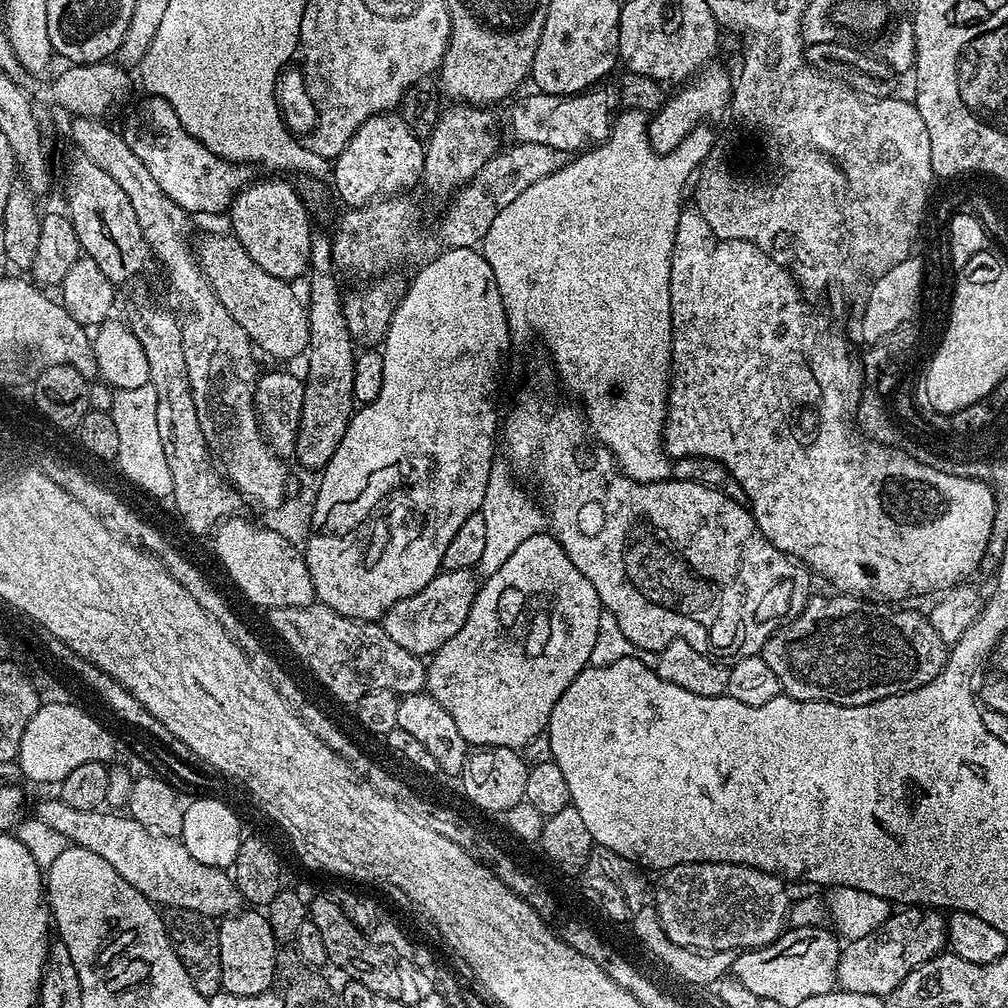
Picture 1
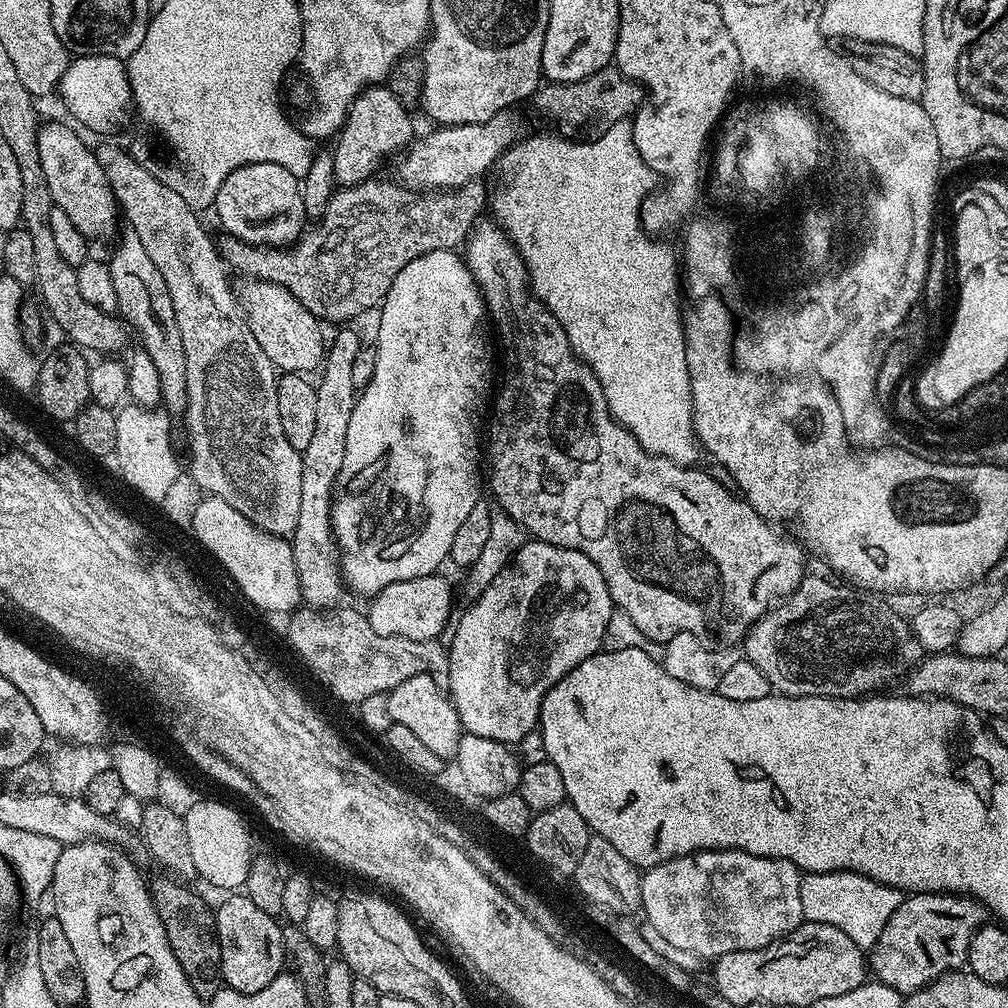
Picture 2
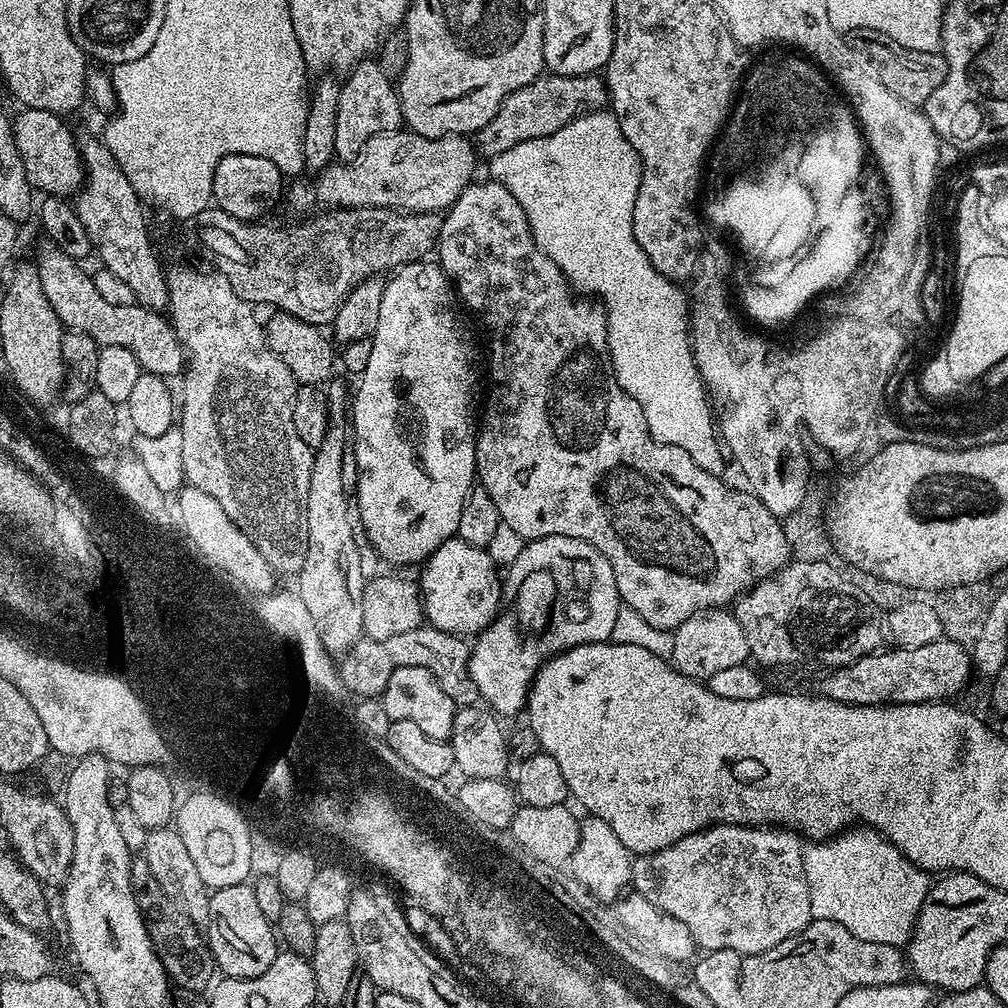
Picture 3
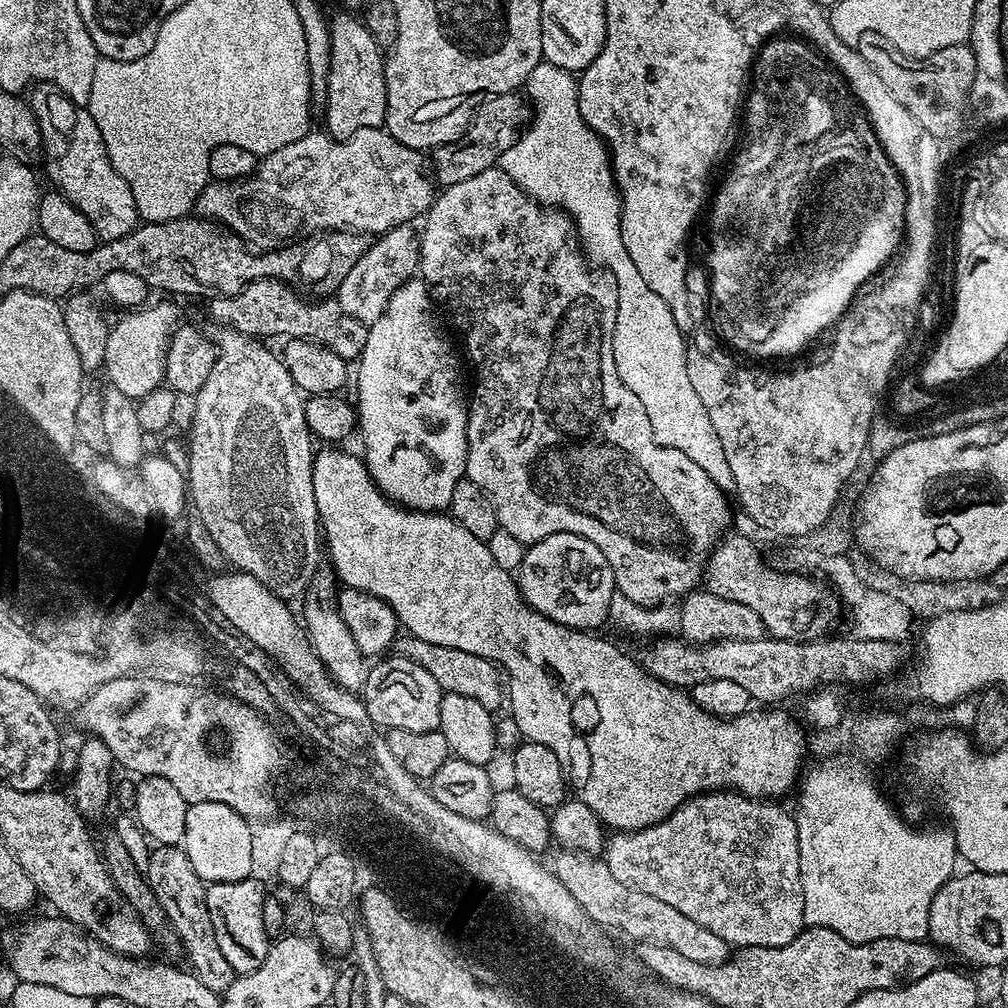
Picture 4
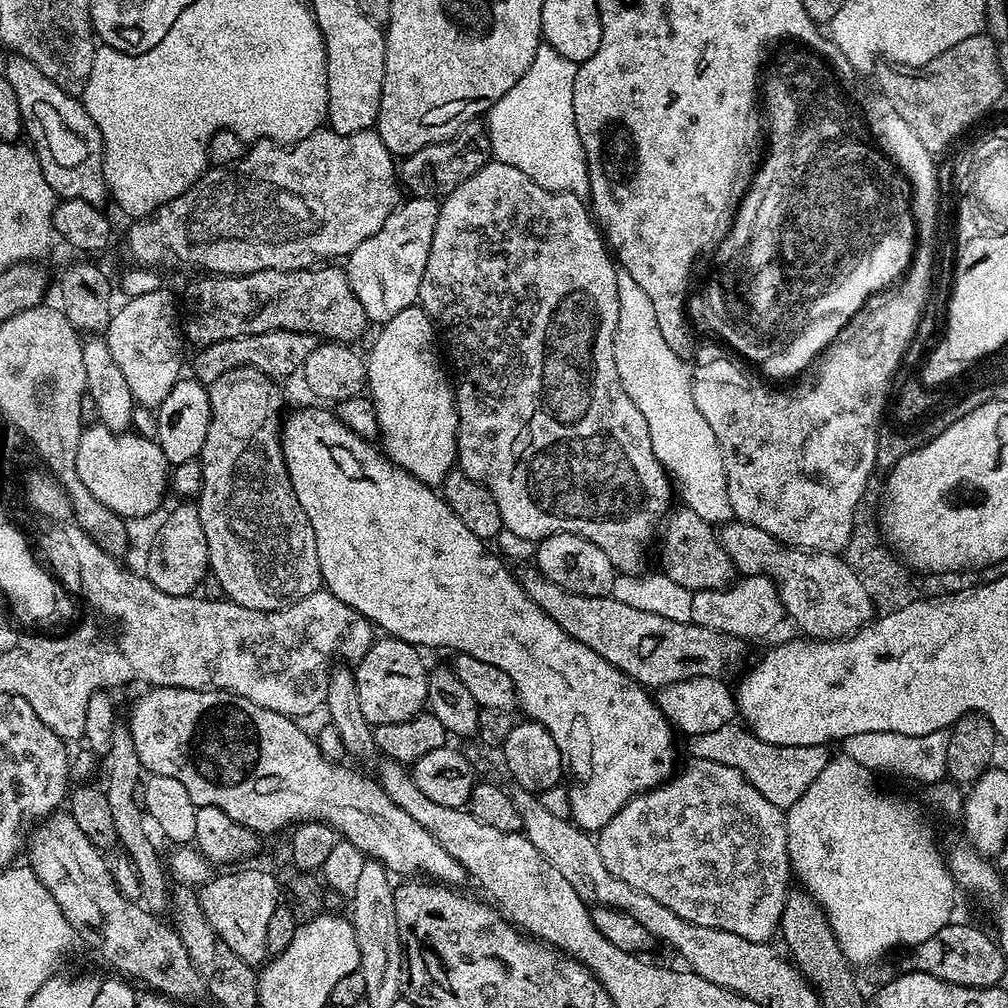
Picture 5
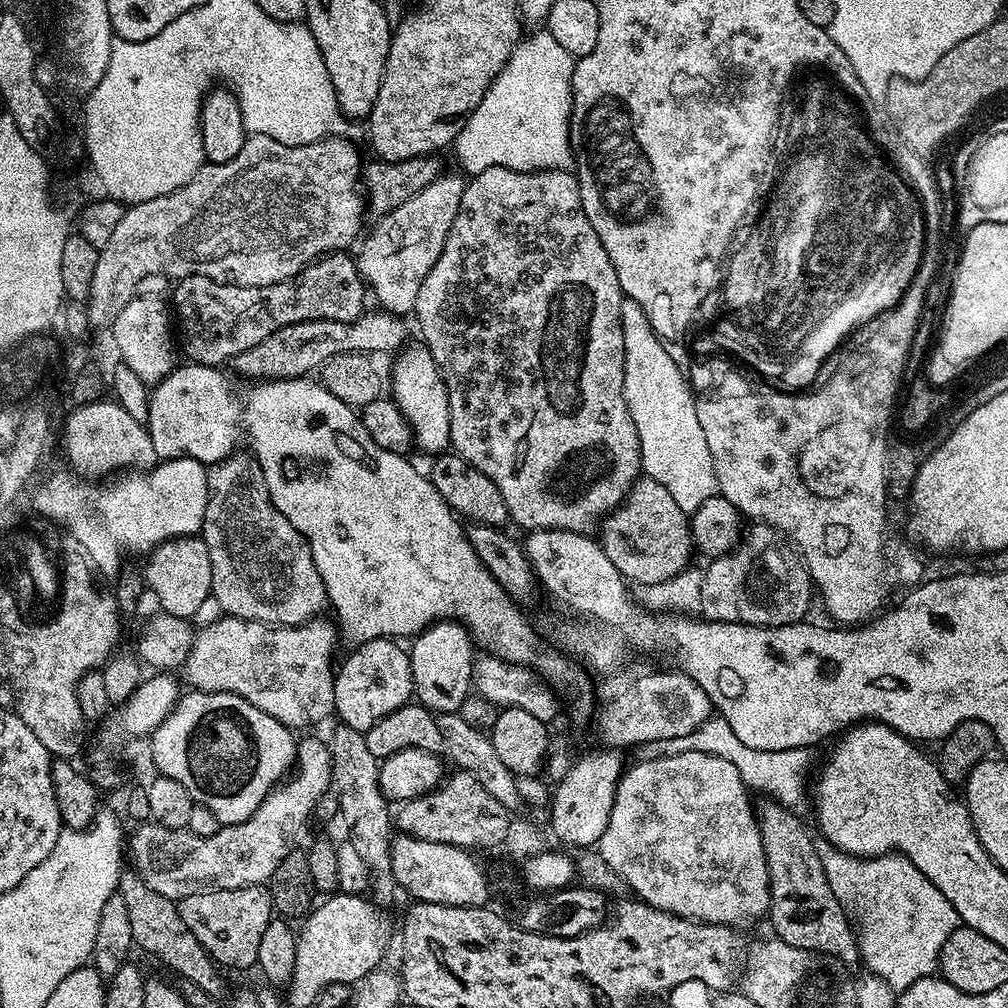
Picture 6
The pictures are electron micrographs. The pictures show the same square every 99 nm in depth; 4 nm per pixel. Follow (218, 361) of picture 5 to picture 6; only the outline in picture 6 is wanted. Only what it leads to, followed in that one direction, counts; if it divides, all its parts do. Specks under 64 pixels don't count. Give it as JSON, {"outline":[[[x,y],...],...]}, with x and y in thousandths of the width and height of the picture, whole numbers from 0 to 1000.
{"outline":[[[362,309],[361,313],[354,315],[349,321],[347,319],[331,319],[330,317],[305,317],[295,321],[285,321],[280,323],[280,327],[272,327],[272,331],[268,331],[268,335],[260,335],[260,339],[256,339],[256,343],[248,343],[248,347],[240,347],[240,351],[229,354],[228,361],[231,361],[242,372],[239,374],[249,375],[251,378],[257,379],[259,377],[287,377],[297,373],[306,373],[313,370],[310,369],[313,365],[313,368],[320,366],[321,360],[327,355],[344,349],[356,349],[358,351],[370,351],[369,349],[396,350],[406,336],[406,334],[404,335],[405,329],[401,326],[400,319],[397,318],[400,316],[387,310],[372,309]]]}

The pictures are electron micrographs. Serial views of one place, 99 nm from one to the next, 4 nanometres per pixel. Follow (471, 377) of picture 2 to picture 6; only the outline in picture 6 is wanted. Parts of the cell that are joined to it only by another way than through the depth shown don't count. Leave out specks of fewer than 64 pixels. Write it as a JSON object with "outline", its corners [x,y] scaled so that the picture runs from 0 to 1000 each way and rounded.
{"outline":[[[406,340],[397,346],[389,361],[388,396],[393,398],[400,411],[408,419],[411,440],[421,448],[437,450],[446,440],[446,399],[442,383],[427,347],[420,340]]]}

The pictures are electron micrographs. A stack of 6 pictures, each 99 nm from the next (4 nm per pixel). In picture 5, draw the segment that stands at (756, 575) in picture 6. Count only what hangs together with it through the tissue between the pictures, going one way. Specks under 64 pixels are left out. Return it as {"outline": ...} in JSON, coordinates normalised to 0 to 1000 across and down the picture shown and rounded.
{"outline":[[[739,570],[721,583],[703,583],[697,587],[688,587],[685,609],[688,619],[716,627],[719,631],[732,631],[739,637],[764,630],[780,615],[778,598],[774,595],[774,588],[770,586],[770,578],[763,571]]]}

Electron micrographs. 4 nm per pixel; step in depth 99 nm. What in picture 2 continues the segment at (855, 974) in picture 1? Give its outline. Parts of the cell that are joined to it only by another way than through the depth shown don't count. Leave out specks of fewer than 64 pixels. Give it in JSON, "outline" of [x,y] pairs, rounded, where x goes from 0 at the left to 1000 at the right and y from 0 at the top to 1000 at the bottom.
{"outline":[[[906,885],[894,892],[891,903],[883,907],[879,923],[863,941],[863,964],[872,975],[895,986],[904,986],[940,964],[955,961],[966,927],[982,906],[971,893],[943,885]]]}

